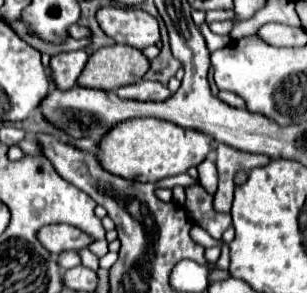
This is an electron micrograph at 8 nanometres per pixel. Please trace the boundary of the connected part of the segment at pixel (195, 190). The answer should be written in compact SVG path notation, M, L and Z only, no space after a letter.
M193 186L185 188L185 210L193 222L197 222L203 230L207 230L213 238L221 238L221 234L229 228L231 216L219 214L213 208L213 196L205 192L205 188Z

